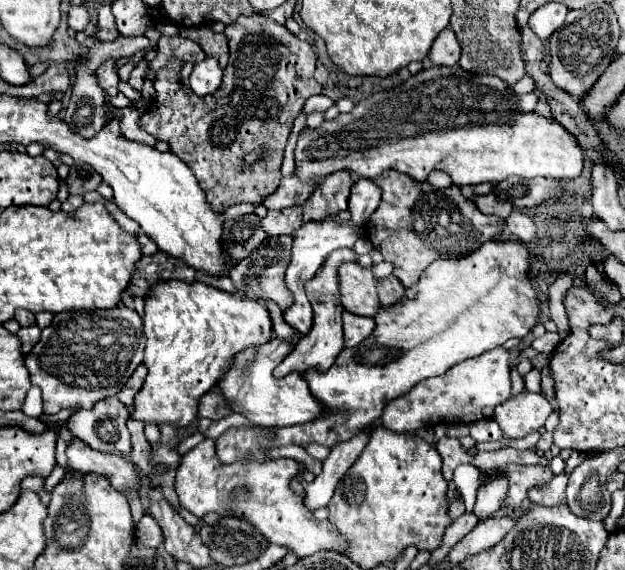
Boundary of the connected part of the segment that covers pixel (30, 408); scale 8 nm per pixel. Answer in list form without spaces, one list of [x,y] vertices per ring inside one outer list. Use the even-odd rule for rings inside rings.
[[[32,386],[28,390],[28,396],[26,396],[26,402],[22,406],[22,412],[28,414],[28,416],[34,416],[38,418],[42,414],[42,396],[40,396],[40,388]]]

